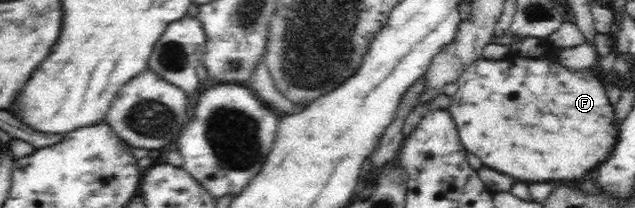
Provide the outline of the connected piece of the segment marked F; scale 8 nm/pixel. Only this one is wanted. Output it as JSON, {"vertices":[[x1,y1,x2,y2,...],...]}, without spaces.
{"vertices":[[543,39,548,51,542,57,511,54,499,60,472,62,455,81,457,92,448,110,455,122,464,149,475,154,484,167,511,176,523,183,575,181,597,168,614,148,619,126,613,126,613,108,607,91,593,67,572,70,561,65,552,52,555,48]]}

